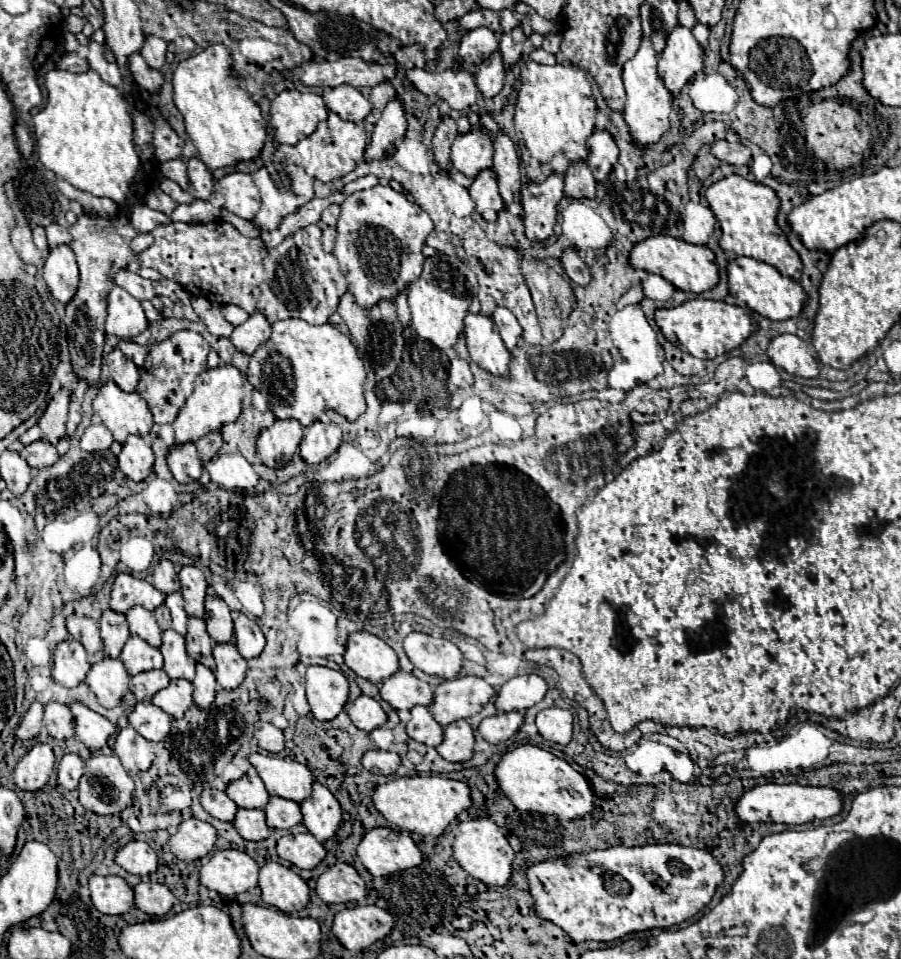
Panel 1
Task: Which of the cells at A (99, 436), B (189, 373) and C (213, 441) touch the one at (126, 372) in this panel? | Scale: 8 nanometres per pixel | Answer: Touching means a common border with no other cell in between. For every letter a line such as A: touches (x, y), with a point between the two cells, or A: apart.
A: apart
B: touches (139, 378)
C: apart

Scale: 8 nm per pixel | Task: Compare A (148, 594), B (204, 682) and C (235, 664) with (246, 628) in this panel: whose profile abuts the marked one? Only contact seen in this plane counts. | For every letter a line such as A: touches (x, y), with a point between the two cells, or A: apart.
A: apart
B: apart
C: touches (238, 650)

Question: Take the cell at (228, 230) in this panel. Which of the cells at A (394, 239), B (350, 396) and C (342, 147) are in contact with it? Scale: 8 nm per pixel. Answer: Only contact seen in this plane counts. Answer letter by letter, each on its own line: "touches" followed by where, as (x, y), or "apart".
A: touches (340, 269)
B: touches (300, 318)
C: apart

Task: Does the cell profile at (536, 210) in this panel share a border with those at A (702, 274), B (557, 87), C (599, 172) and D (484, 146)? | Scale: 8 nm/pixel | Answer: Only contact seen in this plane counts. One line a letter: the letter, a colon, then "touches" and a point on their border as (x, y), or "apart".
A: apart
B: touches (547, 176)
C: apart
D: apart

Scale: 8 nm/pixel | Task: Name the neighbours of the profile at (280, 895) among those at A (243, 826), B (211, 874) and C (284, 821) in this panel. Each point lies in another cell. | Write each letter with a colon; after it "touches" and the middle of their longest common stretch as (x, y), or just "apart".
A: apart
B: touches (258, 876)
C: apart

